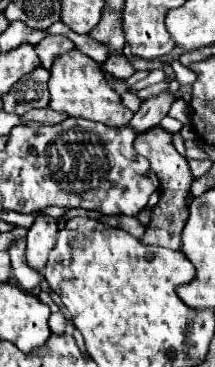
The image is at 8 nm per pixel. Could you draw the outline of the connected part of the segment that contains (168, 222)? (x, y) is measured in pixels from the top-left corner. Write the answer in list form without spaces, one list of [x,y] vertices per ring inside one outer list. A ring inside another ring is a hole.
[[[161,125],[151,127],[143,133],[137,133],[135,139],[135,149],[139,155],[143,155],[145,159],[149,159],[151,169],[155,171],[155,175],[159,177],[161,185],[163,185],[163,193],[159,203],[151,209],[151,223],[143,235],[143,243],[147,245],[161,245],[161,247],[171,247],[171,249],[179,249],[181,247],[181,229],[189,217],[187,205],[185,205],[185,197],[189,193],[193,175],[189,171],[187,159],[181,157],[175,147],[173,147],[173,133],[169,133],[167,129],[163,129]],[[151,233],[151,235],[149,235]]]

